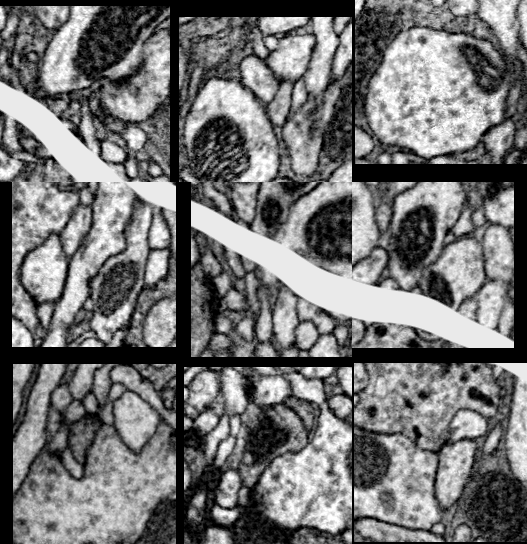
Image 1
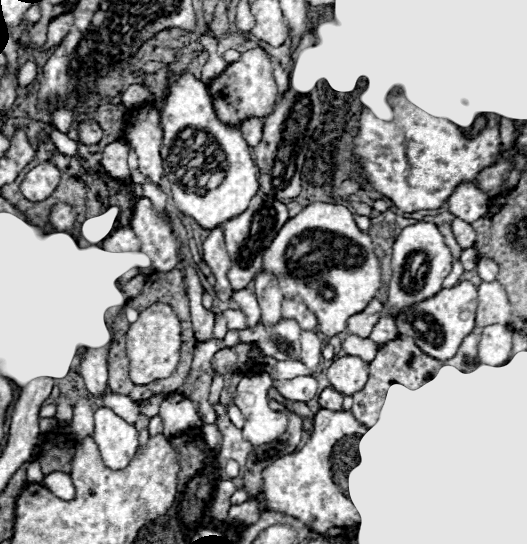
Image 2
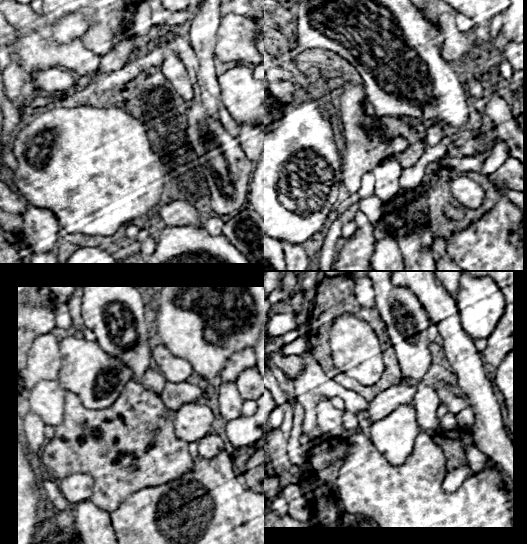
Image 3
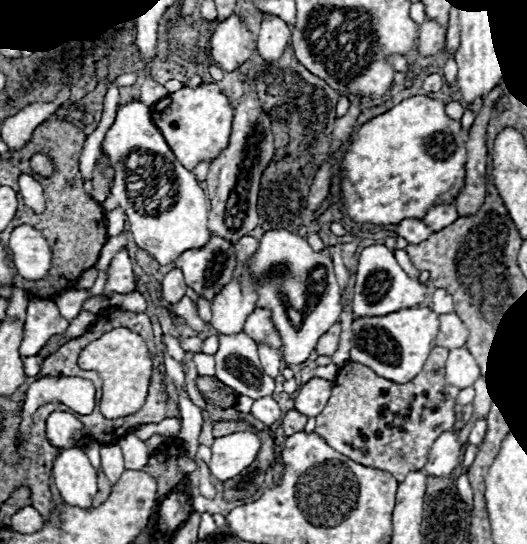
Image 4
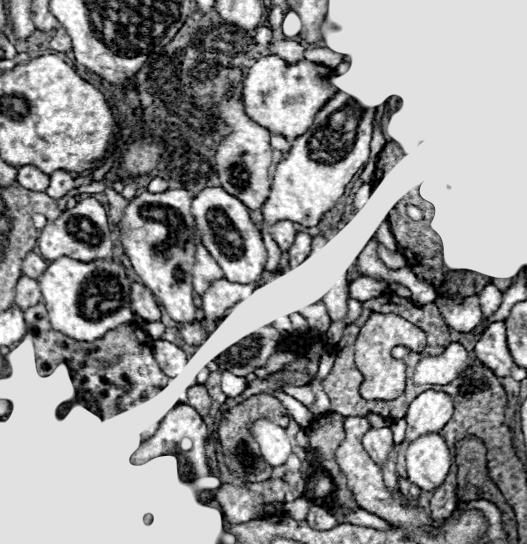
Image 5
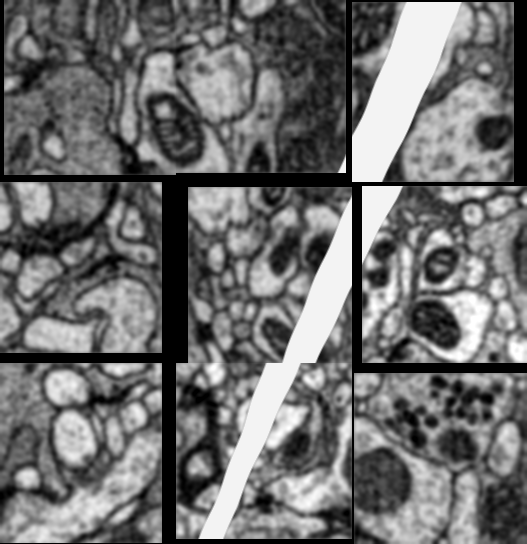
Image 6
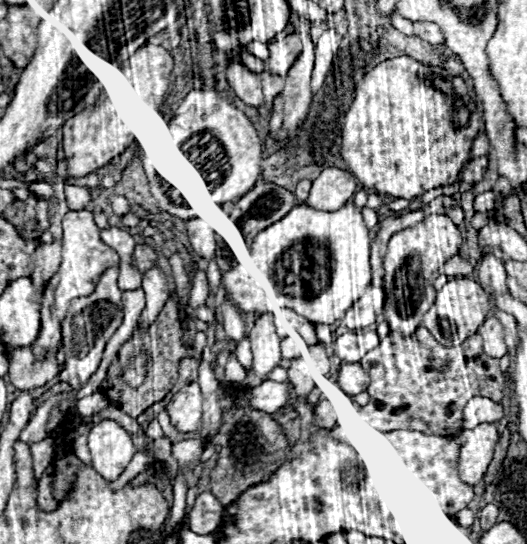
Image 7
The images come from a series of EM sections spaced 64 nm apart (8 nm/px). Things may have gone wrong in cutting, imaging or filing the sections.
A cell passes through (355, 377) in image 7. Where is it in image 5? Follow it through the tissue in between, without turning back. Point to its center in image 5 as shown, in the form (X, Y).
(173, 362)

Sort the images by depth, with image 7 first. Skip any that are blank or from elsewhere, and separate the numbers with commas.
7, 1, 3, 2, 4, 6, 5

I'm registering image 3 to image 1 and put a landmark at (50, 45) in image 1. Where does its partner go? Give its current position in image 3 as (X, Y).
(461, 82)

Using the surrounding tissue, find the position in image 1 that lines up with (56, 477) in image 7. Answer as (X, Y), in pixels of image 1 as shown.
(83, 443)

